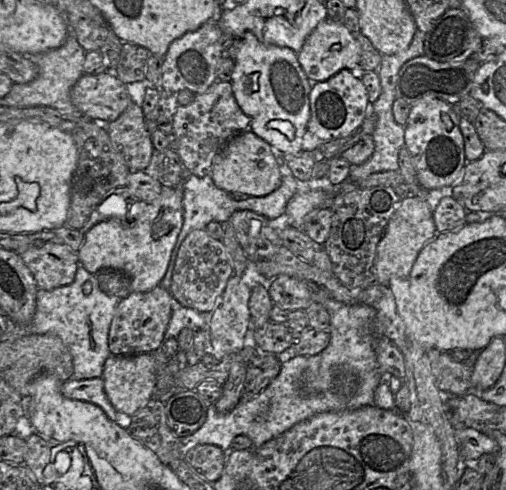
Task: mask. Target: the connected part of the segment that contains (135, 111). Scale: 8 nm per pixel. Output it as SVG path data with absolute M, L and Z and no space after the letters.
M132 101L116 120L105 125L112 145L125 160L130 172L145 171L155 148L146 129L141 106Z

